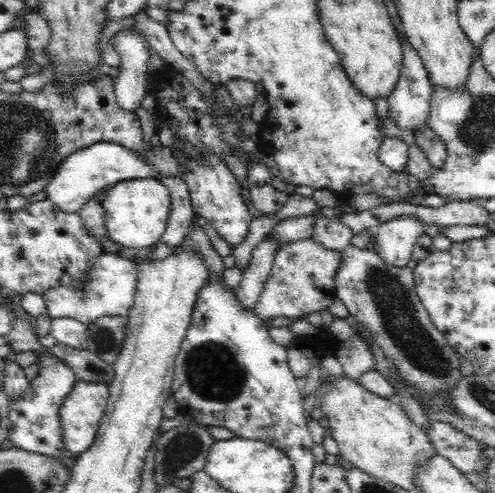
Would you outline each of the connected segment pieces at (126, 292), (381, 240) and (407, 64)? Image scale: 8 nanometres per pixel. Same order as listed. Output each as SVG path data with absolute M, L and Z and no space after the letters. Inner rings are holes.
M102 253L93 258L85 268L85 279L74 281L68 286L57 286L43 293L51 319L73 318L89 325L101 316L112 314L127 316L134 304L138 284L138 263L114 253Z
M396 215L376 228L374 249L384 263L407 266L418 238L426 235L426 225L418 215Z
M403 42L402 46L403 67L400 71L394 91L387 98L388 118L391 122L394 122L402 132L418 134L420 130L426 128L426 122L429 120L432 86L420 55L412 48L410 43Z

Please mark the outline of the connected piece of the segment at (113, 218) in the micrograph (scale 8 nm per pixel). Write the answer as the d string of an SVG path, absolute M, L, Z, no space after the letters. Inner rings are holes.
M152 178L122 181L107 189L99 199L105 212L104 223L106 223L110 237L116 246L120 248L150 248L156 245L164 235L168 214L170 214L170 189L162 181Z

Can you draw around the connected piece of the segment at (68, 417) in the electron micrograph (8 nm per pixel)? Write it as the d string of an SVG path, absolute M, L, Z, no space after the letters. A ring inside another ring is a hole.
M78 380L62 408L60 408L60 415L62 415L62 427L64 427L63 438L65 441L65 449L70 451L74 456L80 456L86 453L92 444L97 440L97 435L100 430L100 422L102 422L102 416L106 412L106 406L108 406L108 400L110 400L110 389L106 383L94 383Z

